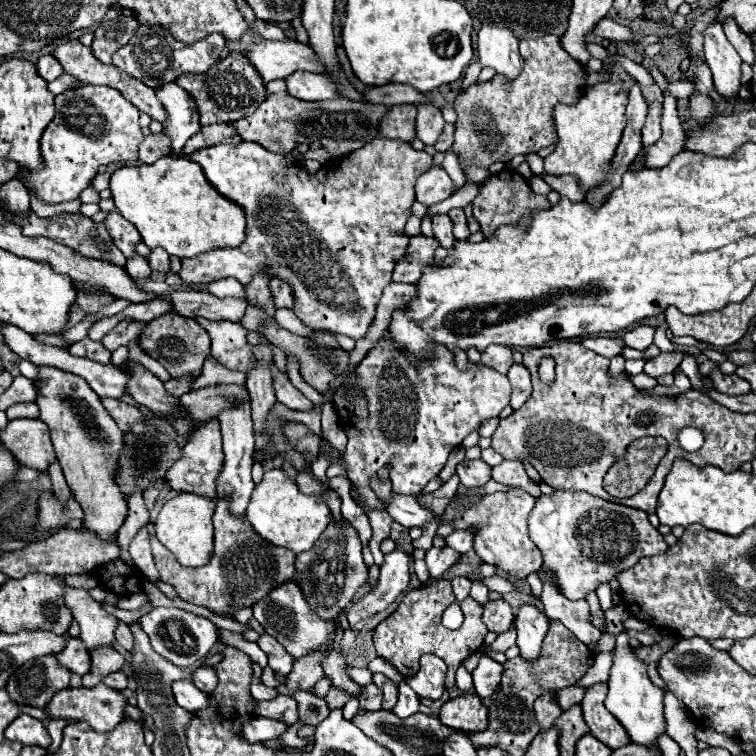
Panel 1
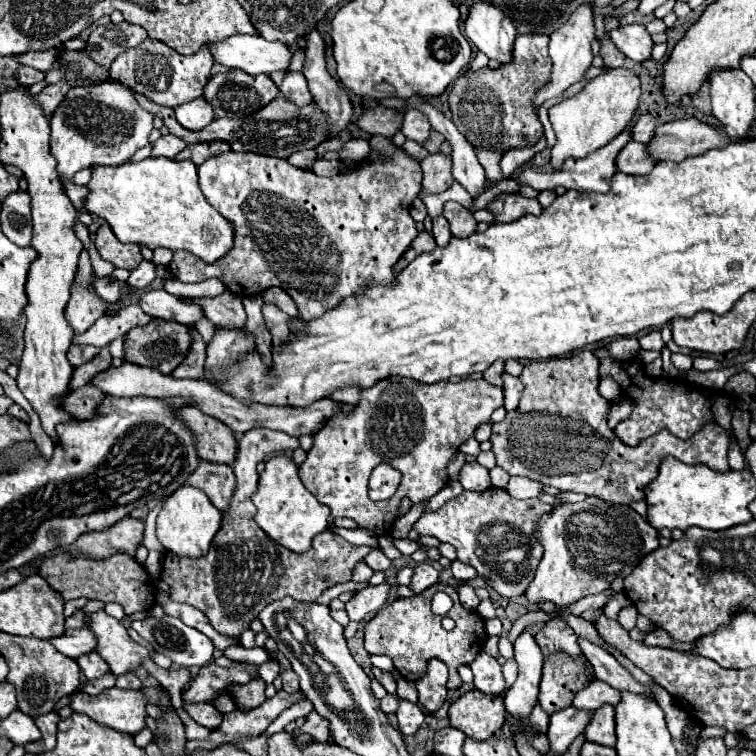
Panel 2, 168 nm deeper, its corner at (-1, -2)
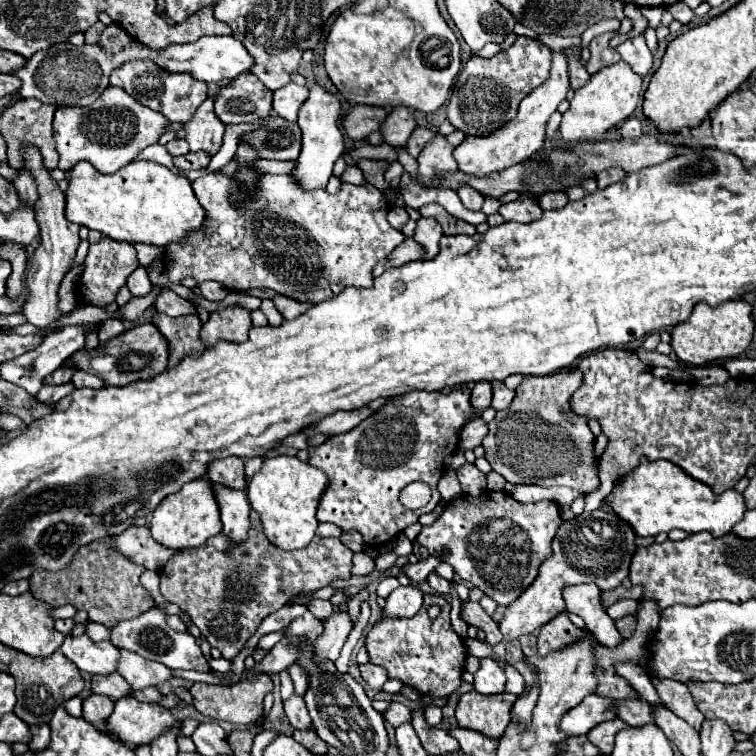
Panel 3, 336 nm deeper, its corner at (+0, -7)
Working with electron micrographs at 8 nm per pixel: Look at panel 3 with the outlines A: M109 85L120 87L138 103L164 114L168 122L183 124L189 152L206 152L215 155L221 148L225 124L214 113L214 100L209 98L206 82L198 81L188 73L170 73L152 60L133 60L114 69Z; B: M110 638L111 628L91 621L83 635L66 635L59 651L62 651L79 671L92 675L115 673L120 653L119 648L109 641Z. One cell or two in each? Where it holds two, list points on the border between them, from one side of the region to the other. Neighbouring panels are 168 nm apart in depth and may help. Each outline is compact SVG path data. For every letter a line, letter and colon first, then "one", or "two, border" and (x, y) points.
A: two, border (208, 98), (194, 111), (182, 123)
B: two, border (85, 633), (97, 642), (105, 639), (108, 641)

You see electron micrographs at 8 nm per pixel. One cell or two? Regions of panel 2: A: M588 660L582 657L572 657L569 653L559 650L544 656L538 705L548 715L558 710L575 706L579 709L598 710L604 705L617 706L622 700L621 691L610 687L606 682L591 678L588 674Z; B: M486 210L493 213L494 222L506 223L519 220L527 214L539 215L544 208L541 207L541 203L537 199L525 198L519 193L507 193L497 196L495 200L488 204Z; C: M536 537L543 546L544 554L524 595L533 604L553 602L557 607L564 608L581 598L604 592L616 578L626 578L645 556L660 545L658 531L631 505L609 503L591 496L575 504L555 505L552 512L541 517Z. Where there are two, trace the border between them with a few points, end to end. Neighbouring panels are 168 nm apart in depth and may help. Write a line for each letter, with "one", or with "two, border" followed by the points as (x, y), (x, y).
A: two, border (592, 678), (574, 696), (572, 704)
B: one
C: one

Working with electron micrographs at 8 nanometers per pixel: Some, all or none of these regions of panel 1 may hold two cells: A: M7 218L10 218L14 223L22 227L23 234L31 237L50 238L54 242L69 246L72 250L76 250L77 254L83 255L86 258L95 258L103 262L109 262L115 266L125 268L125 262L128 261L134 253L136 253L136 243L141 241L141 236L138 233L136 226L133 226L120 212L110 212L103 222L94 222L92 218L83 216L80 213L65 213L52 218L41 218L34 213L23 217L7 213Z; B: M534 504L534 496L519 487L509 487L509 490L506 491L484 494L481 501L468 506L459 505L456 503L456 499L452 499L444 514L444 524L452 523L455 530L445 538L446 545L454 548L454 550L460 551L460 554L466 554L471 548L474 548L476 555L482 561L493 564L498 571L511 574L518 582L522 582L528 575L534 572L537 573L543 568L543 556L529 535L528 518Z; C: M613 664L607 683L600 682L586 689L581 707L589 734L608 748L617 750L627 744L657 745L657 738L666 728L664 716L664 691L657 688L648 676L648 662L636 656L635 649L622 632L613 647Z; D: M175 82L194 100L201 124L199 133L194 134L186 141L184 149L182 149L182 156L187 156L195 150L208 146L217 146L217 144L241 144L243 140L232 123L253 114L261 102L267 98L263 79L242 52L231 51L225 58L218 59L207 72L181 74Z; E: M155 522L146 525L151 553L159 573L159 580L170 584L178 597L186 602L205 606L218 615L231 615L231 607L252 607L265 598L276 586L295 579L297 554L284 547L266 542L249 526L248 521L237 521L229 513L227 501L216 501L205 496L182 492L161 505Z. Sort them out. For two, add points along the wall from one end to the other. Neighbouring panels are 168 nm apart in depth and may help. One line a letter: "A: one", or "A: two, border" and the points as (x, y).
A: two, border (103, 222), (113, 242), (127, 259)
B: two, border (455, 529), (472, 526), (476, 530), (473, 537), (473, 547)
C: two, border (607, 683), (604, 698), (605, 707), (619, 721), (631, 742)
D: two, border (231, 124), (221, 122), (201, 126)
E: two, border (216, 501), (212, 517), (213, 554), (205, 565), (182, 565), (155, 537), (155, 522)

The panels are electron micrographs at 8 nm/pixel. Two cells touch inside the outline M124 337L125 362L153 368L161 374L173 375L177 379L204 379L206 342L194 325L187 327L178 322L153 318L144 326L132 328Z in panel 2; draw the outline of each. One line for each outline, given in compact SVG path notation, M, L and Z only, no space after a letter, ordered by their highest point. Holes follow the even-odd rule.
M153 318L150 322L145 323L144 326L132 328L124 337L123 350L125 357L123 360L125 362L153 368L164 375L172 375L173 370L185 359L191 344L189 327L178 324L178 322L158 318Z
M194 325L189 327L191 344L185 359L173 370L172 375L177 379L204 379L206 364L206 342Z

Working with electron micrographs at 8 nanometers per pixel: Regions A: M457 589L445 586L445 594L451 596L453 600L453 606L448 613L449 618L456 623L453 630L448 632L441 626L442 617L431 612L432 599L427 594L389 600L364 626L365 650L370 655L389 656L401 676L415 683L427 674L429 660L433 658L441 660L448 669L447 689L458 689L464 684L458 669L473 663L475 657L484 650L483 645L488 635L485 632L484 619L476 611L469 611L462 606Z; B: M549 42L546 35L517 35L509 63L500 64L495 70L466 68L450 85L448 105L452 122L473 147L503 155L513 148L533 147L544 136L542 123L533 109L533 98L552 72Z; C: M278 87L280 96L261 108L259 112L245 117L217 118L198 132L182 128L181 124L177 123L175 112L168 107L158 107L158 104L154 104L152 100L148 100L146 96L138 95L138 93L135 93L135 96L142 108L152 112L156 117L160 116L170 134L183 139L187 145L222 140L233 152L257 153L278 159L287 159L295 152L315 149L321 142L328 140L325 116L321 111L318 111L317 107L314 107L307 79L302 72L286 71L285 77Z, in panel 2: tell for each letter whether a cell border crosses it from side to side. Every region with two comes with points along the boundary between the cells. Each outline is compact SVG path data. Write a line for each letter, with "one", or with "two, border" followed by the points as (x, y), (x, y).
A: one
B: one
C: two, border (280, 95), (282, 94), (298, 107), (312, 103)

